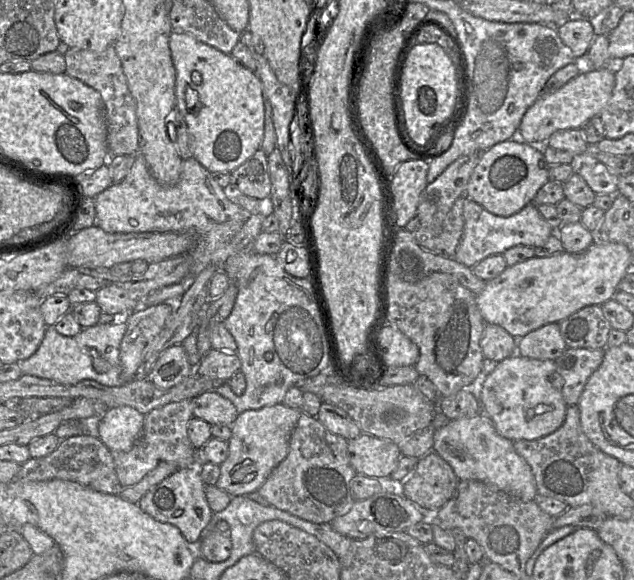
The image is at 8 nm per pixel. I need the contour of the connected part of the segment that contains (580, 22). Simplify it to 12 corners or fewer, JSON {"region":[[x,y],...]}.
{"region":[[572,17],[557,28],[577,60],[596,35],[590,19]]}

